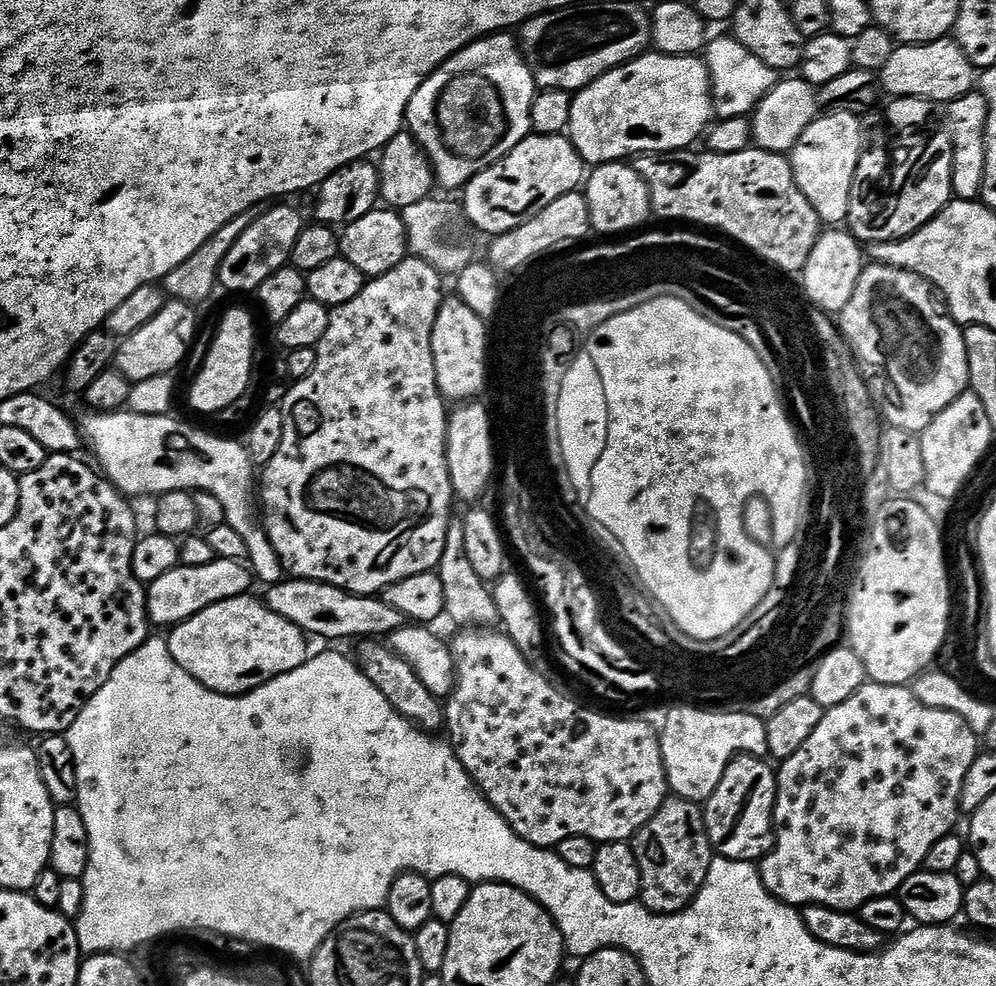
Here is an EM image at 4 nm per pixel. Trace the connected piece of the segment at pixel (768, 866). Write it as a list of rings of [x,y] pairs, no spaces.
[[[866,683],[854,698],[846,698],[842,706],[827,709],[814,729],[814,734],[802,745],[798,754],[786,758],[779,765],[776,773],[776,809],[772,815],[774,825],[774,843],[772,851],[764,857],[759,865],[760,877],[771,896],[777,896],[784,904],[807,906],[821,904],[824,908],[833,908],[839,912],[859,913],[866,902],[874,898],[882,898],[899,893],[902,882],[914,873],[921,871],[926,854],[930,854],[930,846],[938,842],[938,838],[949,835],[956,824],[956,819],[962,816],[960,799],[962,786],[966,782],[966,773],[974,766],[978,755],[978,737],[974,730],[956,713],[950,710],[935,709],[926,706],[915,696],[911,687],[902,684]]]

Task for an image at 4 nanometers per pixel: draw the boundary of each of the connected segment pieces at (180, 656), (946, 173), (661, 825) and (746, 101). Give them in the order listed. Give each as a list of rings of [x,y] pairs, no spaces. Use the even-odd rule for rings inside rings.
[[[249,594],[218,602],[167,633],[174,662],[211,692],[243,696],[282,674],[290,674],[290,670],[298,670],[298,666],[310,658],[310,640],[306,633],[294,626],[294,622],[286,622],[286,618],[274,614],[263,599],[255,600],[254,596]]]
[[[909,96],[893,99],[891,103],[887,105],[888,113],[884,116],[884,124],[888,129],[880,128],[873,136],[871,133],[870,139],[865,143],[850,194],[847,231],[868,246],[891,240],[905,240],[910,234],[926,226],[926,222],[936,217],[946,207],[949,200],[953,199],[954,142],[952,141],[952,125],[948,123],[947,107],[935,100]]]
[[[679,798],[665,800],[654,818],[636,833],[634,847],[640,871],[639,903],[663,916],[689,908],[706,882],[714,855],[703,807]]]
[[[735,35],[720,36],[709,39],[706,49],[708,73],[712,79],[712,106],[719,119],[738,118],[755,113],[760,101],[776,87],[777,69],[766,66],[746,46],[736,41]]]

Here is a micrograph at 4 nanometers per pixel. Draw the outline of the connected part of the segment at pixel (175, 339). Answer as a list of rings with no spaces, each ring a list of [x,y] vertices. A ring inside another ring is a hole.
[[[169,299],[156,317],[146,322],[136,333],[120,340],[115,371],[122,373],[133,385],[146,382],[146,378],[175,373],[175,368],[187,358],[196,340],[196,312],[197,309],[184,300]]]

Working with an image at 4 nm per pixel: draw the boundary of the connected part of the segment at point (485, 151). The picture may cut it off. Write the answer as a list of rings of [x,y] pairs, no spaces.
[[[493,34],[456,52],[410,98],[406,117],[411,132],[426,153],[442,189],[463,190],[479,172],[494,166],[518,142],[533,135],[532,103],[538,95],[521,45],[512,34]]]

